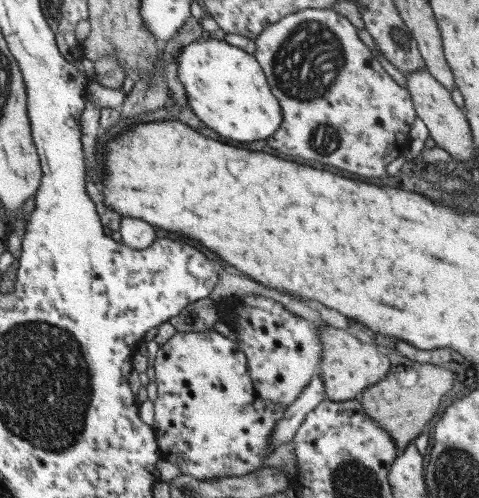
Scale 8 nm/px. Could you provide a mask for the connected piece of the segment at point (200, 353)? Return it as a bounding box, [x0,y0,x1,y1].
[153,328,287,479]

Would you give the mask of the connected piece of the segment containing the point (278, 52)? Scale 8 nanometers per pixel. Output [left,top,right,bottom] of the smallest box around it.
[254,9,416,177]

